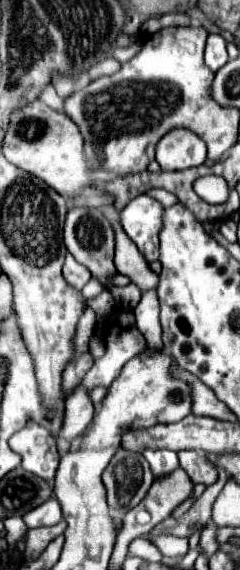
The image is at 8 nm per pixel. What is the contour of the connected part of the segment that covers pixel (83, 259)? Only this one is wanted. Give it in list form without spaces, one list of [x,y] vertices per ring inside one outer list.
[[[72,206],[68,210],[66,224],[64,224],[64,244],[66,244],[68,252],[80,264],[84,264],[92,272],[92,276],[98,278],[100,282],[104,282],[108,276],[116,274],[114,262],[112,262],[112,256],[114,256],[114,230],[112,230],[108,218],[98,208]]]

